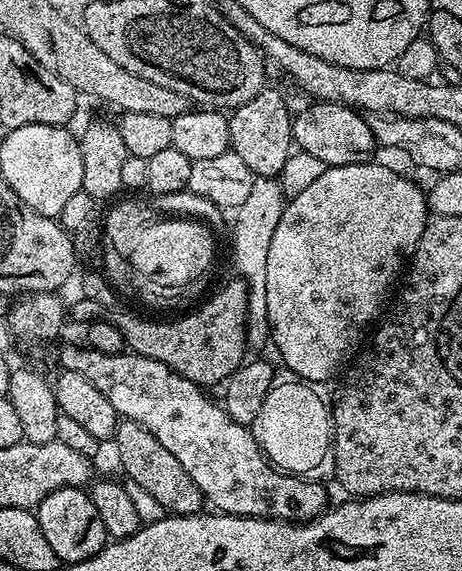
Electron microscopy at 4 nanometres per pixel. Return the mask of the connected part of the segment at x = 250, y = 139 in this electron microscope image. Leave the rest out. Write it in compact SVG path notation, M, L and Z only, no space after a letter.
M260 91L251 101L232 108L229 115L229 146L251 169L255 177L272 179L280 176L283 165L295 150L293 142L293 115L285 99L277 91Z

